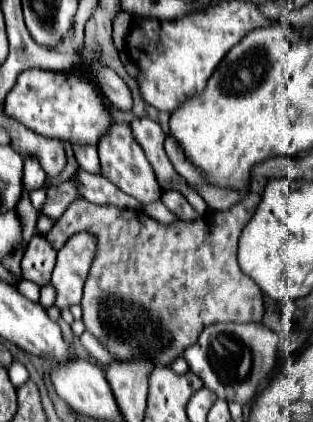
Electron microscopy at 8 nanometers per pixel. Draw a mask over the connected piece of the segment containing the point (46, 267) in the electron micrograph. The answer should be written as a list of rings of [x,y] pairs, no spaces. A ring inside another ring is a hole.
[[[36,233],[22,257],[22,277],[40,287],[48,285],[54,263],[56,263],[54,249],[50,249],[50,243],[46,241],[46,237]]]

